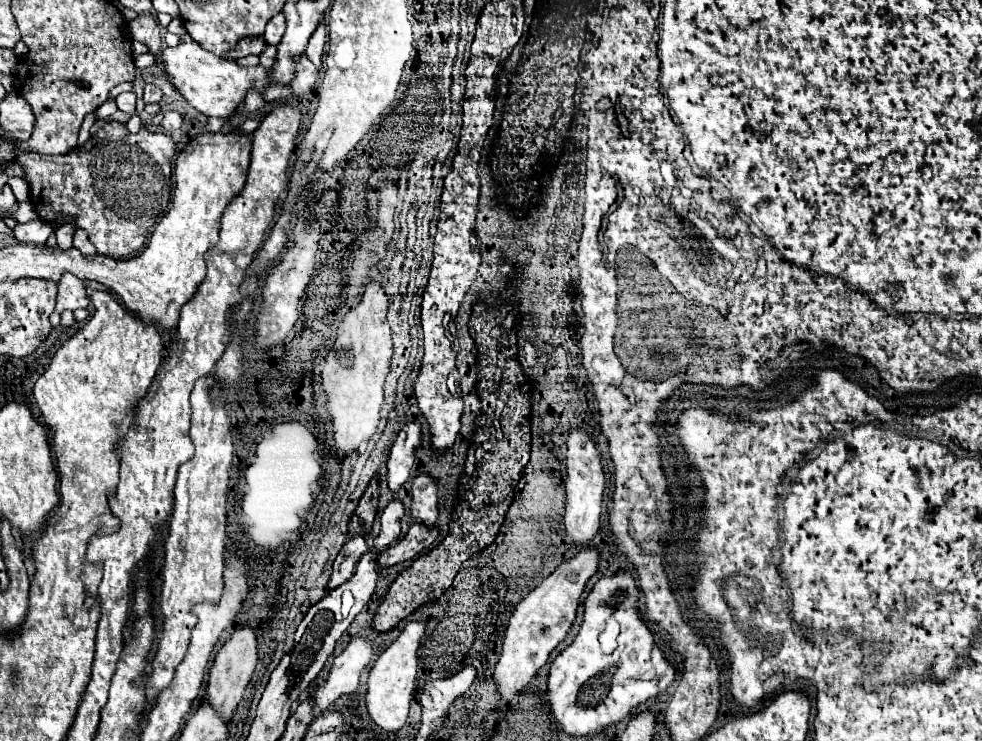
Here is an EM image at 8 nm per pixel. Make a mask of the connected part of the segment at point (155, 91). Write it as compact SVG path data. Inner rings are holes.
M146 83L144 85L144 103L160 103L160 99L162 99L162 91L156 85Z

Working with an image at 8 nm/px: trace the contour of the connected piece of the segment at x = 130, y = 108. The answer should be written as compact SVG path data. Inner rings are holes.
M120 93L116 97L116 105L118 105L118 109L122 109L126 113L134 113L136 111L136 95L134 93Z

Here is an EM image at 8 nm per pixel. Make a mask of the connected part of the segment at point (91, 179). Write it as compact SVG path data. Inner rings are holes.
M110 121L100 127L84 145L66 155L38 157L38 153L22 153L22 157L18 157L14 163L18 163L26 175L30 185L30 203L34 205L40 221L54 225L60 217L72 217L70 225L88 233L88 239L94 243L98 255L124 259L146 243L150 231L168 209L172 161L176 159L176 153L178 147L166 133L152 133L146 125L142 125L138 133L130 133L126 123Z

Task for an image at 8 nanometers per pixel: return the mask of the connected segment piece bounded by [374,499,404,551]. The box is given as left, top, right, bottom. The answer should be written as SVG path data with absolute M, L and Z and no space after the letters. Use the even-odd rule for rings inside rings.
M392 499L388 507L382 513L382 531L374 539L374 547L382 551L386 545L396 541L400 537L400 519L404 515L404 503L398 499Z

